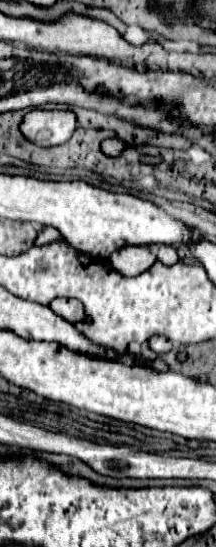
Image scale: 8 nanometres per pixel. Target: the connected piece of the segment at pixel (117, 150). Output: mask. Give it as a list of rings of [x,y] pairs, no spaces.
[[[105,139],[105,141],[101,141],[101,151],[107,157],[119,157],[123,149],[125,149],[125,143],[119,141],[119,139]]]

